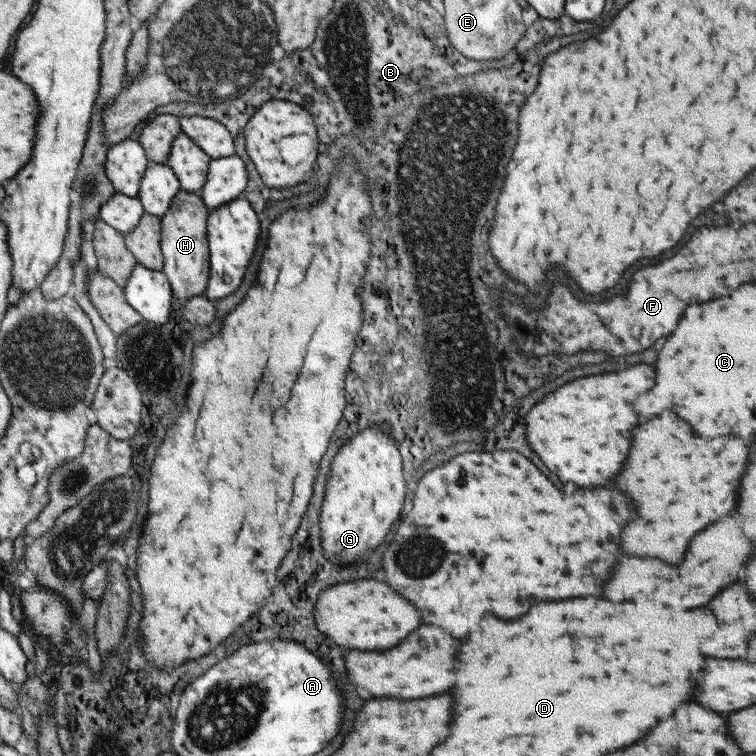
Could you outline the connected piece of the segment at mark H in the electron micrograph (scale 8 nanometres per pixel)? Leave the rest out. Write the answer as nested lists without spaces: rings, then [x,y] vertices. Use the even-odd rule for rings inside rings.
[[[181,190],[174,196],[170,211],[161,217],[163,271],[168,278],[176,300],[190,300],[203,296],[210,279],[210,253],[207,240],[207,218],[210,208],[198,193]]]

